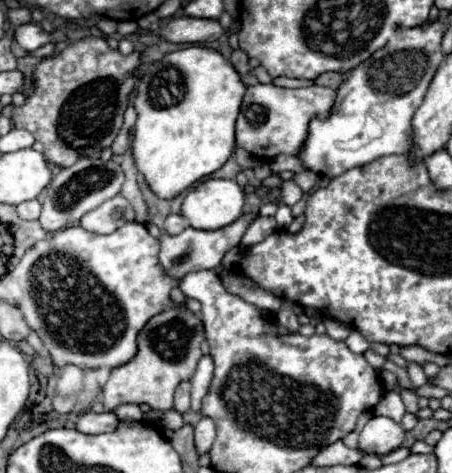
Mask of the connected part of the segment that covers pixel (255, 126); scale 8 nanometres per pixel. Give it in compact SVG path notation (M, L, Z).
M254 84L246 88L240 116L236 122L236 144L246 148L258 160L270 162L278 154L296 156L306 140L308 122L314 116L326 116L336 98L336 90L324 86L280 88L274 84Z

